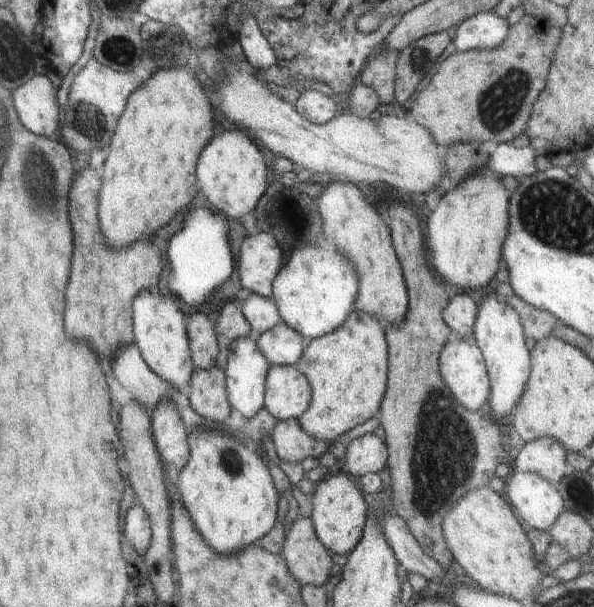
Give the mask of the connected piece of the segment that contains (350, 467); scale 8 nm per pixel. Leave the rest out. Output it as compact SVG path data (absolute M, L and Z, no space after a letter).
M380 431L365 433L349 443L344 457L347 475L356 480L386 467L388 449Z

